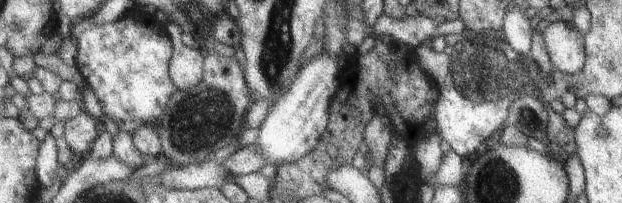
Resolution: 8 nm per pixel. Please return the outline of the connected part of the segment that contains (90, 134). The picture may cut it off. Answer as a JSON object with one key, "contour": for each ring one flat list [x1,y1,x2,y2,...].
{"contour":[[86,111,67,122,64,138,77,158,89,155,93,144,99,139,102,127,102,121,95,119]]}

